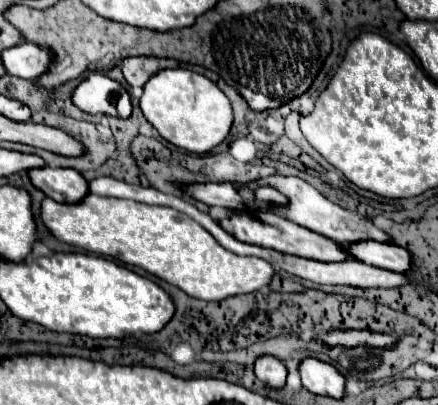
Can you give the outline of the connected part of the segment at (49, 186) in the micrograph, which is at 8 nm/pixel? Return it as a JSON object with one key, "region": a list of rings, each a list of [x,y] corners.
{"region":[[[35,168],[29,172],[31,182],[45,196],[63,204],[77,204],[89,194],[89,182],[73,168]]]}

